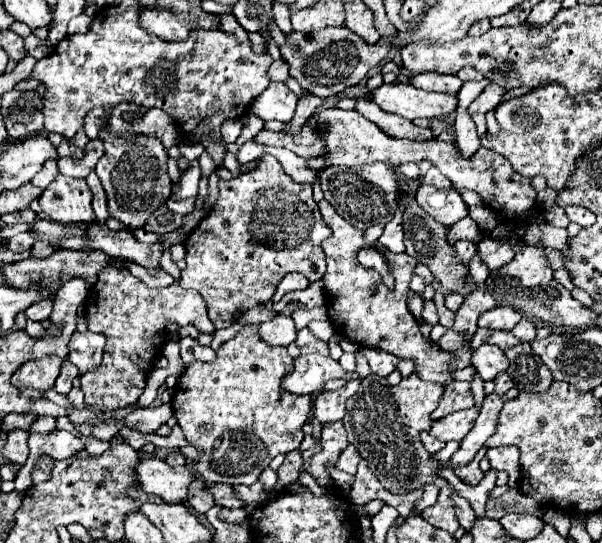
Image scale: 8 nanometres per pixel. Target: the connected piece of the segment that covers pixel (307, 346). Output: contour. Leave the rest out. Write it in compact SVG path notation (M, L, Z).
M299 330L295 342L297 342L301 354L319 352L319 354L323 354L323 356L329 356L329 346L327 346L327 342L321 342L321 340L315 338L309 330Z

